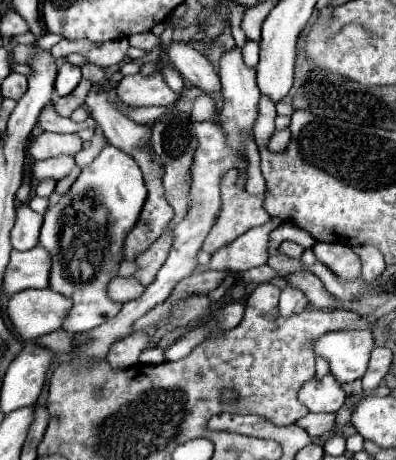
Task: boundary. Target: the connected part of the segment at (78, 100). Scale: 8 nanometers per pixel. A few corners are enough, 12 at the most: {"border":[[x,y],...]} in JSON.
{"border":[[83,79],[73,93],[55,97],[57,113],[71,117],[85,103],[91,81]]}

